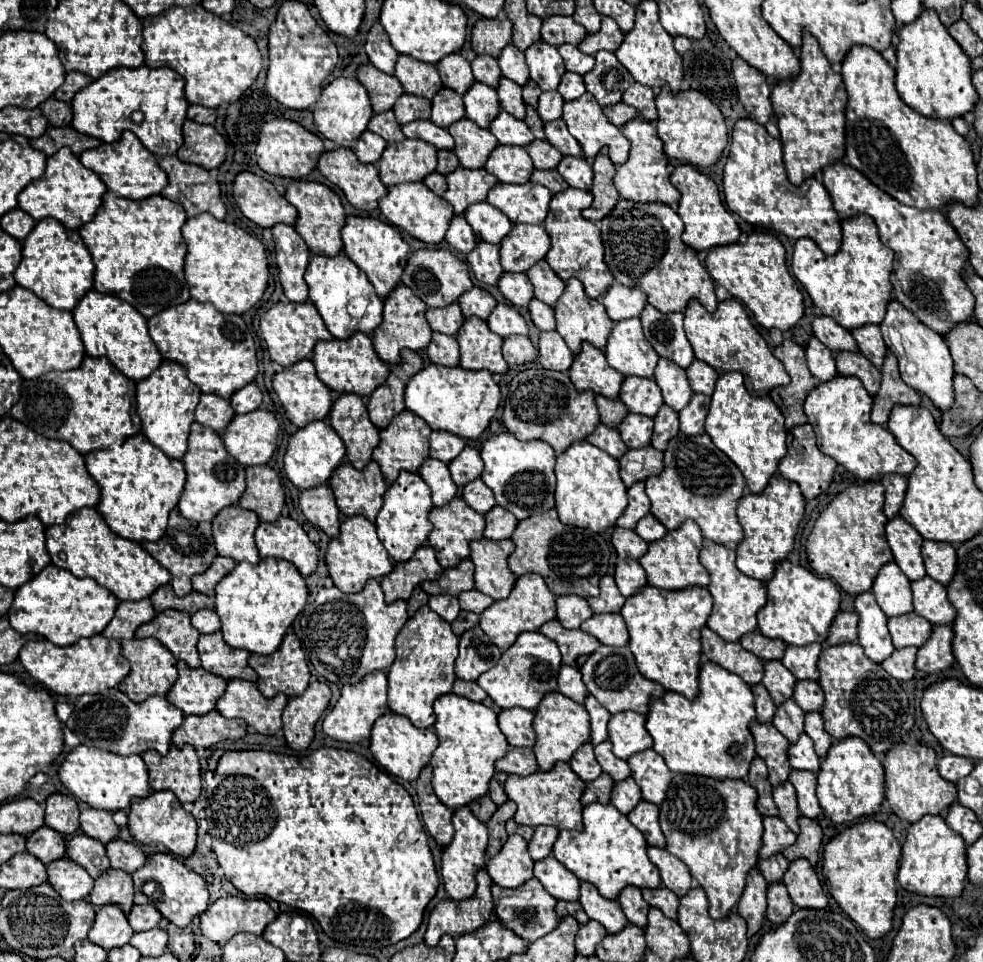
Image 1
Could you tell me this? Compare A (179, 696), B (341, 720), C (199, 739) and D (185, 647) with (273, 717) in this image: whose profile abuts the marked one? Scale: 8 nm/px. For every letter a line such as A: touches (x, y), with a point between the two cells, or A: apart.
A: touches (221, 695)
B: apart
C: touches (231, 717)
D: apart

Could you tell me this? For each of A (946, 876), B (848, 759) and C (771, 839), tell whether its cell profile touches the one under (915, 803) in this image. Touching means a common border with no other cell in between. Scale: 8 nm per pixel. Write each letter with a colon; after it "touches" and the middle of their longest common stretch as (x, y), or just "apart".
A: touches (924, 816)
B: touches (883, 779)
C: apart

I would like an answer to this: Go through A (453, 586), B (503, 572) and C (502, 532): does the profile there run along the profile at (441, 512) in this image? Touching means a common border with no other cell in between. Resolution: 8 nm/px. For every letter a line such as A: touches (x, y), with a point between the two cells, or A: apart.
A: touches (457, 563)
B: touches (470, 542)
C: touches (484, 526)

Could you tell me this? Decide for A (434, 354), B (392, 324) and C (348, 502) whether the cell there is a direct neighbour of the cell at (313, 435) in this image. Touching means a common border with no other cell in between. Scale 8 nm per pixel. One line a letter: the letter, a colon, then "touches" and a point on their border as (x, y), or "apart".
A: apart
B: apart
C: touches (335, 470)

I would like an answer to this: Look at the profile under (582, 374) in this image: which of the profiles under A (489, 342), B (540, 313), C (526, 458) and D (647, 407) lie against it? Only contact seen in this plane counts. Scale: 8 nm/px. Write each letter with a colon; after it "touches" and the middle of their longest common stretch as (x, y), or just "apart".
A: apart
B: apart
C: apart
D: touches (620, 386)

